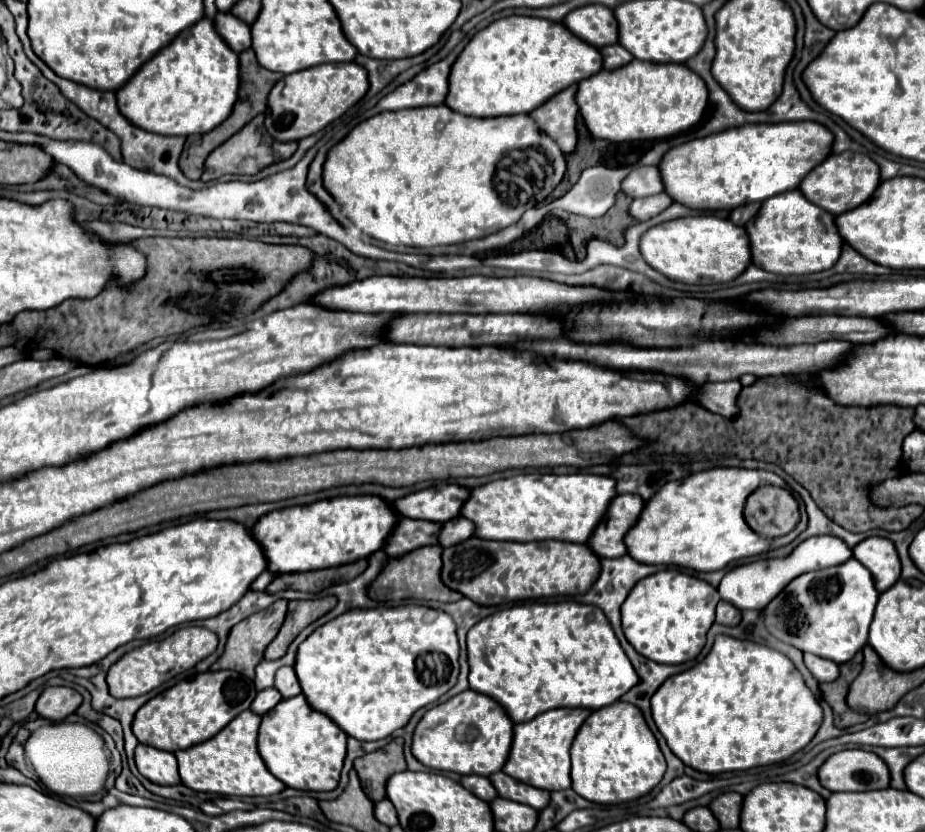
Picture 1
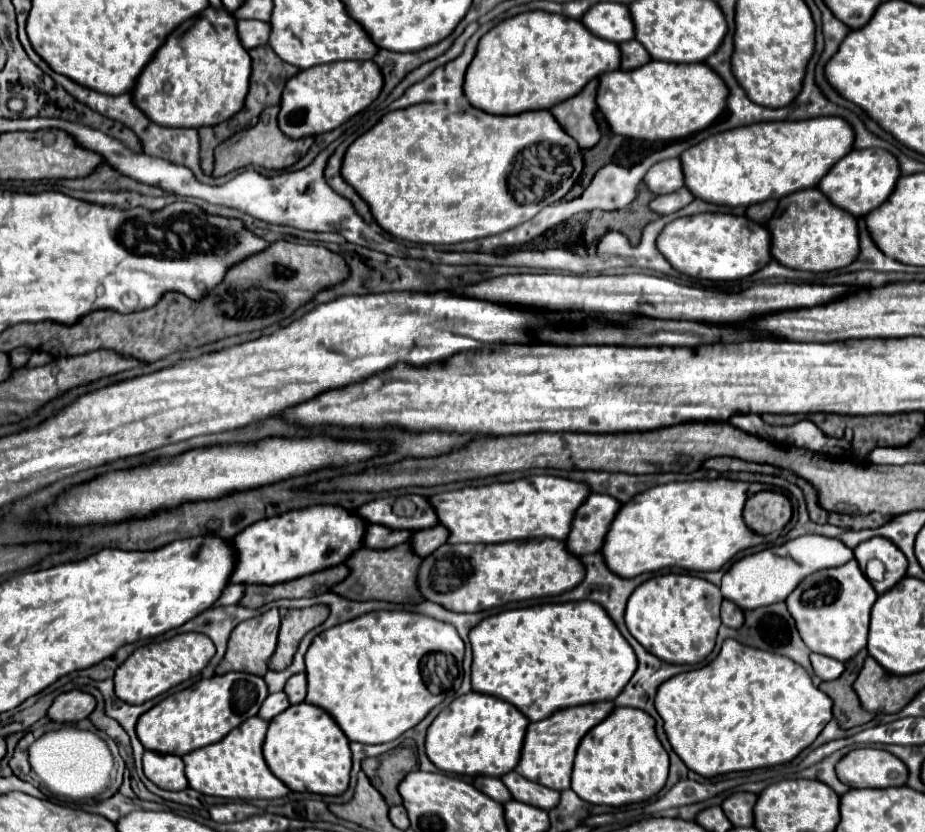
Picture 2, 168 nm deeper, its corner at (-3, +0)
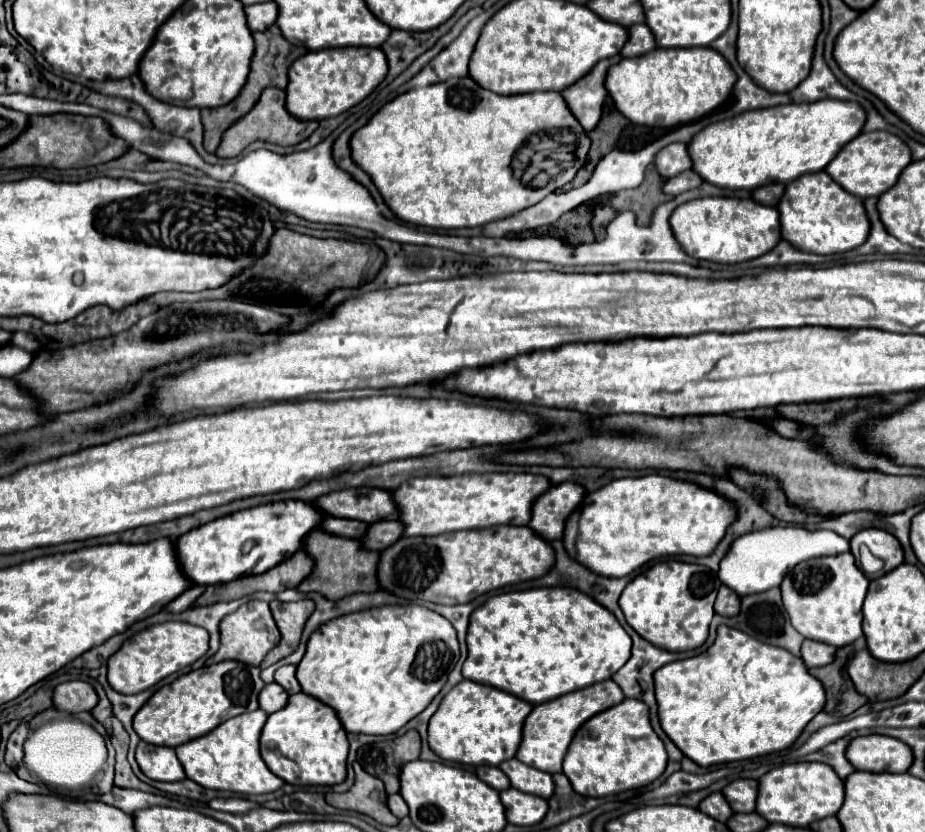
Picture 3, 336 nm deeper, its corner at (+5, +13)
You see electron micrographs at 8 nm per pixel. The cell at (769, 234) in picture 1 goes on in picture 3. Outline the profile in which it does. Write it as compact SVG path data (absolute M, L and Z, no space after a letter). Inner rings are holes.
M826 172L804 174L786 184L784 196L778 202L782 240L800 252L838 254L852 250L868 238L868 216L862 200L842 190Z

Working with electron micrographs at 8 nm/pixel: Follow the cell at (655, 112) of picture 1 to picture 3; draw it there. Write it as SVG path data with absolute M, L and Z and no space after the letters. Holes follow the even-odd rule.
M656 48L640 58L624 58L608 70L606 90L618 112L634 124L674 128L702 118L720 106L736 82L730 64L712 48Z

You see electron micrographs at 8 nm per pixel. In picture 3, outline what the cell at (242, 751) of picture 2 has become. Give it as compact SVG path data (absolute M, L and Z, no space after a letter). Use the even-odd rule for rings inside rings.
M258 708L254 712L240 714L222 722L216 730L200 738L180 744L176 748L176 754L180 764L184 766L186 776L204 788L228 790L238 794L268 794L278 790L284 784L284 780L268 770L258 750L258 738L266 718L268 714Z

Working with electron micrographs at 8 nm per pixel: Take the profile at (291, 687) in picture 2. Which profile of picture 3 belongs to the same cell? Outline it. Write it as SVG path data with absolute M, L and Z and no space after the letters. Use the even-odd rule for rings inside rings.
M280 666L276 670L276 682L288 692L288 694L296 694L300 692L300 684L296 680L296 666Z

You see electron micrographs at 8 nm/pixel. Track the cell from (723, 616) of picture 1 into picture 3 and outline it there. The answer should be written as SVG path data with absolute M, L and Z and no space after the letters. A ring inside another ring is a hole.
M720 586L714 612L720 616L736 616L738 610L740 610L740 596L736 596L736 592L732 592L730 588Z

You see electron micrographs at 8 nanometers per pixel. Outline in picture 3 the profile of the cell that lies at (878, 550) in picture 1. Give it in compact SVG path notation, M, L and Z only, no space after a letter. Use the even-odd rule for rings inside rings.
M864 528L858 534L854 534L850 538L850 550L852 550L852 554L856 558L858 558L860 544L866 544L874 556L878 556L878 558L884 560L882 572L868 574L870 580L874 580L874 578L878 578L882 574L888 574L890 570L894 570L896 566L900 566L904 562L904 554L902 554L900 542L892 534L888 534L886 530L880 530L880 528Z

